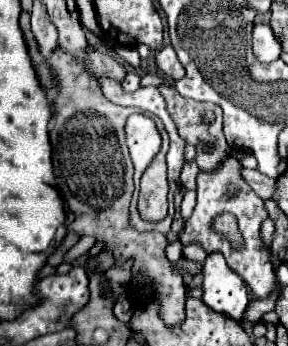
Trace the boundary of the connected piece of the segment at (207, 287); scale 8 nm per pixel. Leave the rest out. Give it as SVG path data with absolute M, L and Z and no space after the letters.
M211 253L203 265L203 301L217 313L241 321L249 297L243 279L233 273L223 253Z

